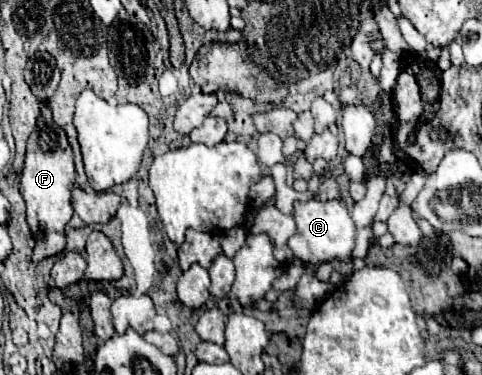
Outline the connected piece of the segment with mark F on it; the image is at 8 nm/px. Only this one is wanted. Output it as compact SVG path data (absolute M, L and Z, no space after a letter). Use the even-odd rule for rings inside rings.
M37 128L29 136L25 166L21 172L21 196L27 204L27 222L35 238L33 260L43 260L47 256L65 250L65 226L73 216L71 190L75 184L75 164L73 150L67 142L63 128Z

